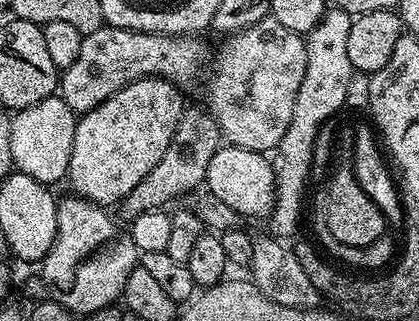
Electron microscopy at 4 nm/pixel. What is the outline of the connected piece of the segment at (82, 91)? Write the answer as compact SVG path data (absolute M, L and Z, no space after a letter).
M103 25L96 32L85 35L80 44L80 56L69 68L60 74L60 96L74 110L75 115L87 114L94 110L108 96L120 92L129 82L141 78L166 78L179 88L186 88L189 82L194 82L202 74L206 66L206 46L198 36L183 36L181 34L145 34L135 30L125 30L115 26Z

